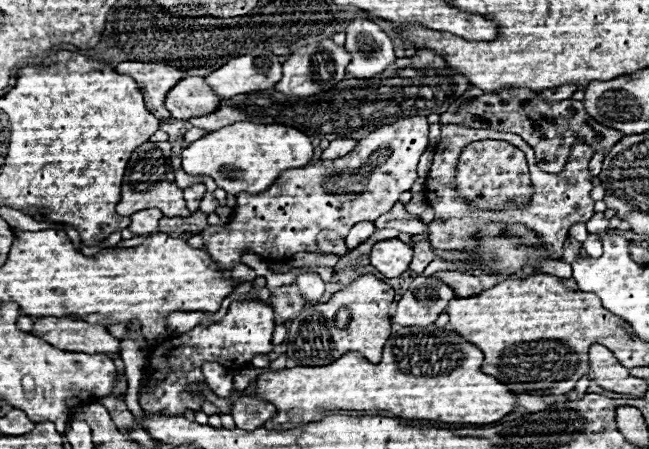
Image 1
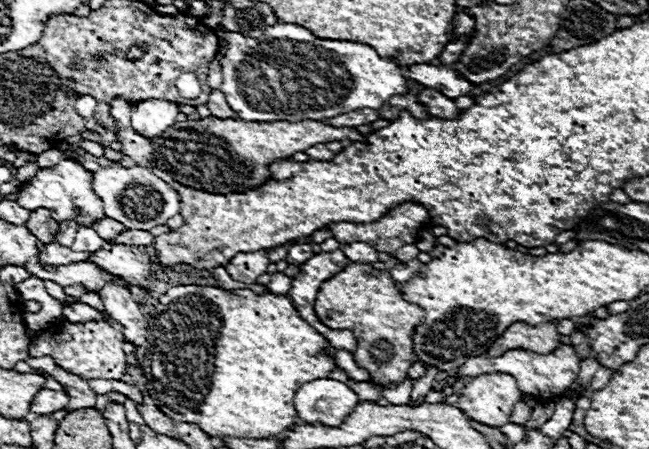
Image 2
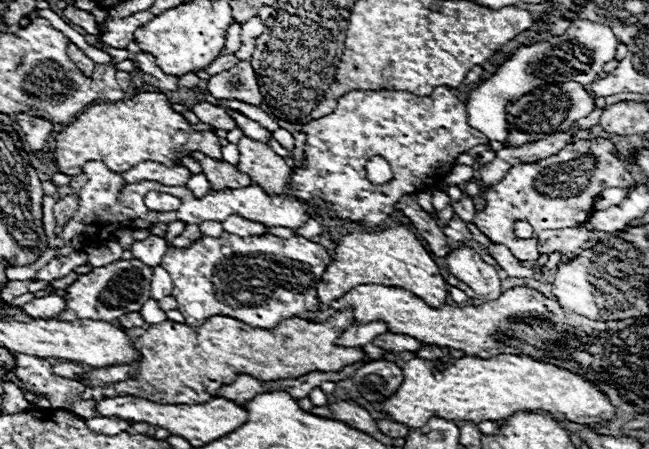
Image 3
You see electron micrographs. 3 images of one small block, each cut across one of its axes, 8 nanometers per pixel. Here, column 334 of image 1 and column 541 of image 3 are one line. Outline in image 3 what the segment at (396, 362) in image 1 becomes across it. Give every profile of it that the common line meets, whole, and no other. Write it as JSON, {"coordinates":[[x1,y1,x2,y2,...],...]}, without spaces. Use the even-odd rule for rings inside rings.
{"coordinates":[[500,354,488,360,464,356,458,360,422,360,412,358,402,366,404,384,398,392,382,402,382,412,390,414,396,422,408,428,422,428,430,418,446,420,504,420,516,412,546,410,550,414,558,412,566,420,576,424,600,424,612,420,616,408,610,404,592,382,582,380,580,374,568,372,566,368,534,360,532,356]]}

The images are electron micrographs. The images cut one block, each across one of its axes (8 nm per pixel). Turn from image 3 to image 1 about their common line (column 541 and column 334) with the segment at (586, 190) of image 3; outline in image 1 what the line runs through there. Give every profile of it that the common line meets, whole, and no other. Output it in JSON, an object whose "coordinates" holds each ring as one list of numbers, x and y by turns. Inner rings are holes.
{"coordinates":[[410,116,408,120,396,120,396,124,388,124,370,132,364,140,356,144,356,148,336,160,308,164,304,168,282,172,280,178,260,194,242,192,236,196,234,216,226,226,208,226,198,236,204,242,204,250,212,256,220,272,232,272,238,264,242,264,242,254,254,252,266,260,290,260,296,252,318,252,316,236,322,230,334,230,340,236,346,236,350,228,364,220,376,220,386,214,400,198,402,192,408,192,416,182,416,166,418,158,424,154,428,146,428,120,426,116]]}

